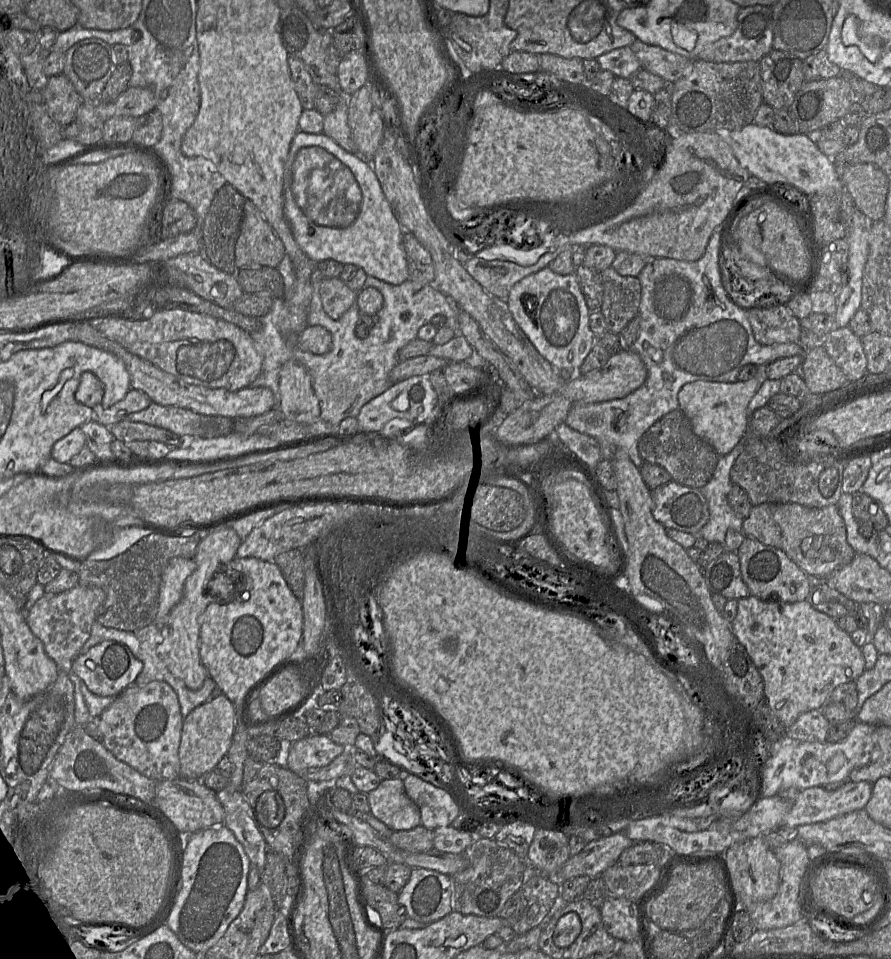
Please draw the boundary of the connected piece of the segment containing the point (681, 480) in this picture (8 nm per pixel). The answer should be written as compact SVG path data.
M680 409L669 412L644 432L638 442L638 452L644 462L663 467L674 482L695 489L701 489L711 480L720 458L710 444L693 432Z

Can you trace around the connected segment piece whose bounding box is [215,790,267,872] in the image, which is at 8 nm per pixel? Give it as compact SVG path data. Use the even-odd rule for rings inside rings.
M215 792L224 810L224 823L235 836L237 841L259 872L262 872L266 863L267 845L261 832L258 830L251 814L250 806L241 793Z

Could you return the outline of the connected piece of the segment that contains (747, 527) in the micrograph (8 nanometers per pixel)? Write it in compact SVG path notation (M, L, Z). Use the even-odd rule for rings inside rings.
M764 503L752 506L749 516L743 520L742 533L784 551L807 575L824 580L849 564L857 554L847 542L846 525L837 505L809 508L796 503Z

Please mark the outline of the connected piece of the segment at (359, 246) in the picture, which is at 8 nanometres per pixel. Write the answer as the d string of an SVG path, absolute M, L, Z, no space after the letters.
M298 131L292 140L285 164L283 184L284 215L300 249L318 263L335 260L361 267L372 276L392 285L408 279L408 263L403 246L403 230L387 201L371 163L343 149L323 133Z

